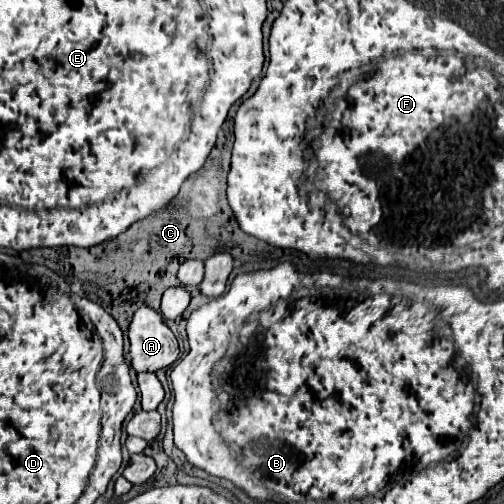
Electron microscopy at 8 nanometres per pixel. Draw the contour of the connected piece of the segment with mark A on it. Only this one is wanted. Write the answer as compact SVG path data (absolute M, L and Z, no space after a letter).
M148 306L136 310L130 330L130 364L136 372L158 372L178 358L178 342L162 316Z

